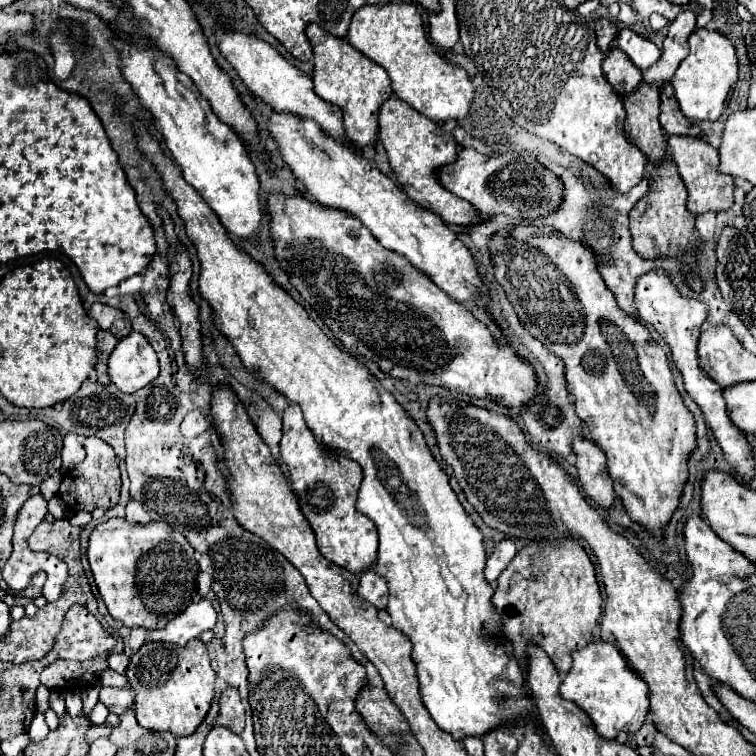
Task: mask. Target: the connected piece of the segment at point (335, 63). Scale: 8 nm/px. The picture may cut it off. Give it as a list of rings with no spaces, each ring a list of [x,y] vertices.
[[[316,23],[308,25],[306,35],[314,49],[314,91],[328,103],[340,107],[344,113],[342,123],[346,137],[358,147],[376,145],[378,141],[378,109],[380,105],[392,97],[390,77],[384,67],[376,65],[368,57],[364,57],[358,49],[354,49],[346,39],[332,37],[324,33]]]

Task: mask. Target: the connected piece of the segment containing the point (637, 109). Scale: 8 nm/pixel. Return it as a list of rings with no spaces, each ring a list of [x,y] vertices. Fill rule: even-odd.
[[[640,83],[632,93],[622,95],[626,119],[624,135],[630,143],[642,149],[642,153],[652,161],[660,163],[666,157],[666,137],[660,129],[660,101],[658,87],[650,83]]]

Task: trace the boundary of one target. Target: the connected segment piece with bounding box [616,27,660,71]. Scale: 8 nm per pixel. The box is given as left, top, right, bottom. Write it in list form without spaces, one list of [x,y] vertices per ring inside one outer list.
[[[622,27],[622,29],[618,31],[616,45],[632,59],[632,63],[634,63],[640,71],[644,71],[644,69],[648,69],[650,65],[654,65],[654,63],[658,61],[658,57],[660,57],[660,49],[658,49],[652,41],[648,41],[646,37],[638,35],[636,31],[632,31],[632,29],[628,29],[628,27]]]

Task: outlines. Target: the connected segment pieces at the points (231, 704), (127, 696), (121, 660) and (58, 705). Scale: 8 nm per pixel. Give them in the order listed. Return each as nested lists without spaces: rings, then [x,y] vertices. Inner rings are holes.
[[[228,687],[220,697],[220,713],[218,713],[216,725],[228,727],[234,733],[242,733],[244,717],[246,717],[246,711],[244,711],[238,691],[234,687]]]
[[[102,687],[100,691],[100,703],[104,703],[110,713],[122,715],[126,709],[132,707],[134,693],[132,689],[118,689],[118,687]]]
[[[110,653],[108,655],[108,667],[112,669],[112,671],[116,671],[116,673],[124,673],[126,671],[126,667],[128,667],[128,663],[130,663],[130,657],[128,655],[124,655],[124,653]]]
[[[52,689],[52,693],[50,693],[50,709],[58,717],[64,715],[64,711],[66,711],[66,707],[64,707],[64,693],[60,689]]]

